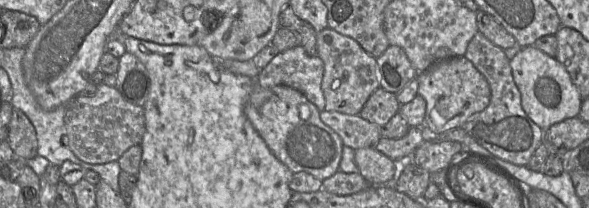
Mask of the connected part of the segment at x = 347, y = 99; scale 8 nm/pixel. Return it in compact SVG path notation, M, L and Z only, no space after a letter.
M327 27L317 32L317 55L324 65L321 89L325 98L325 110L348 115L359 115L371 94L380 87L377 58L368 54L351 37Z

